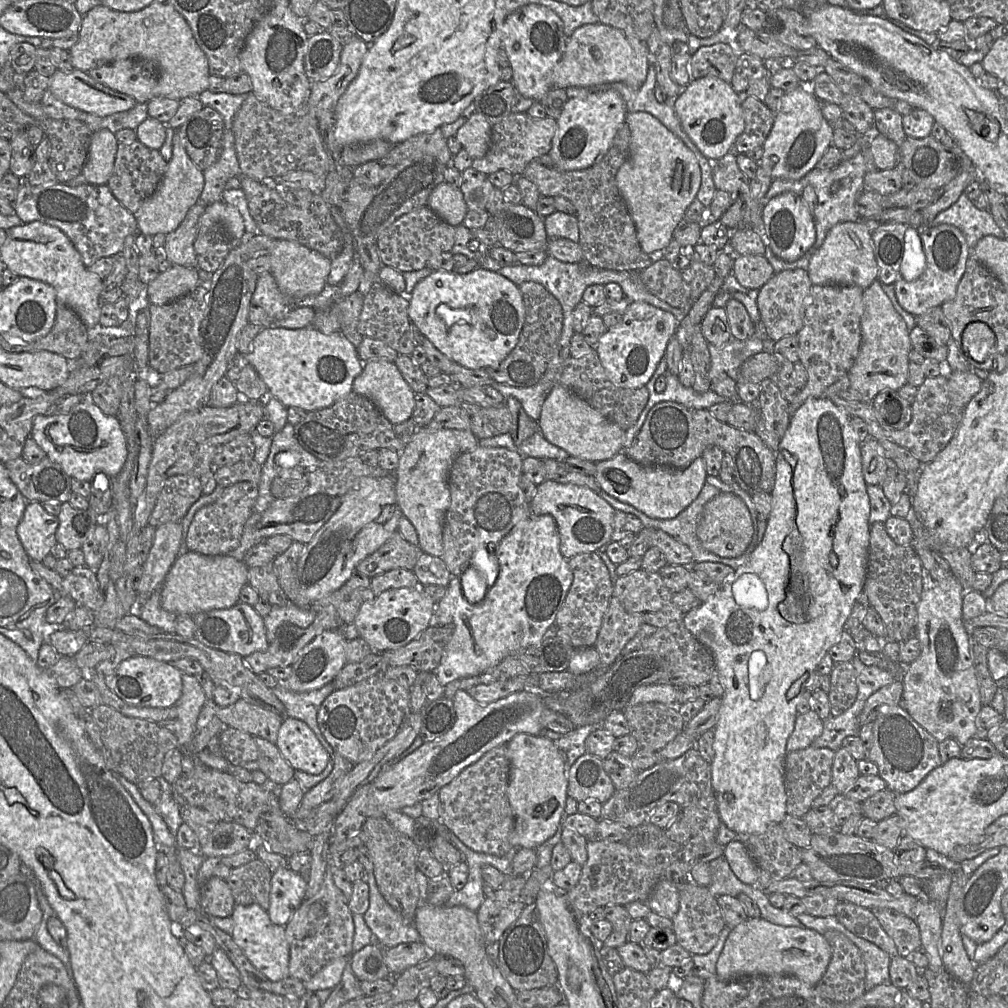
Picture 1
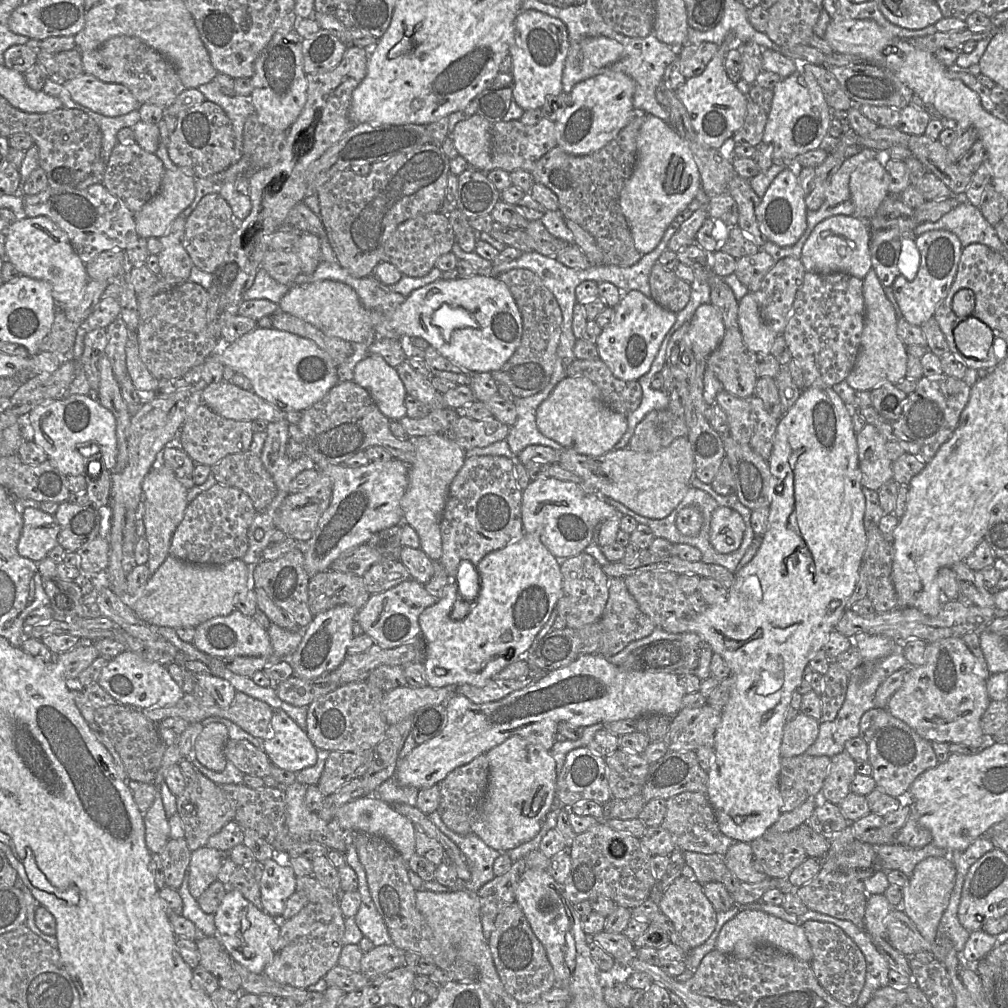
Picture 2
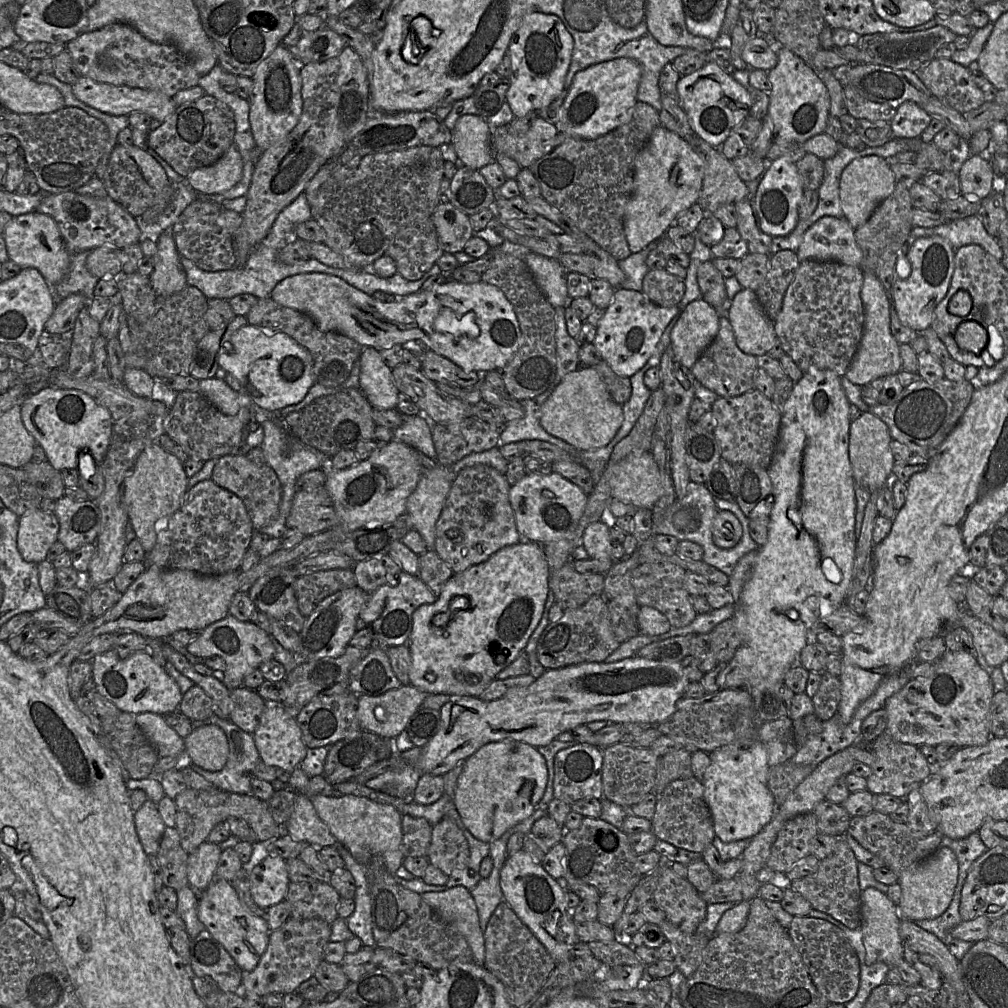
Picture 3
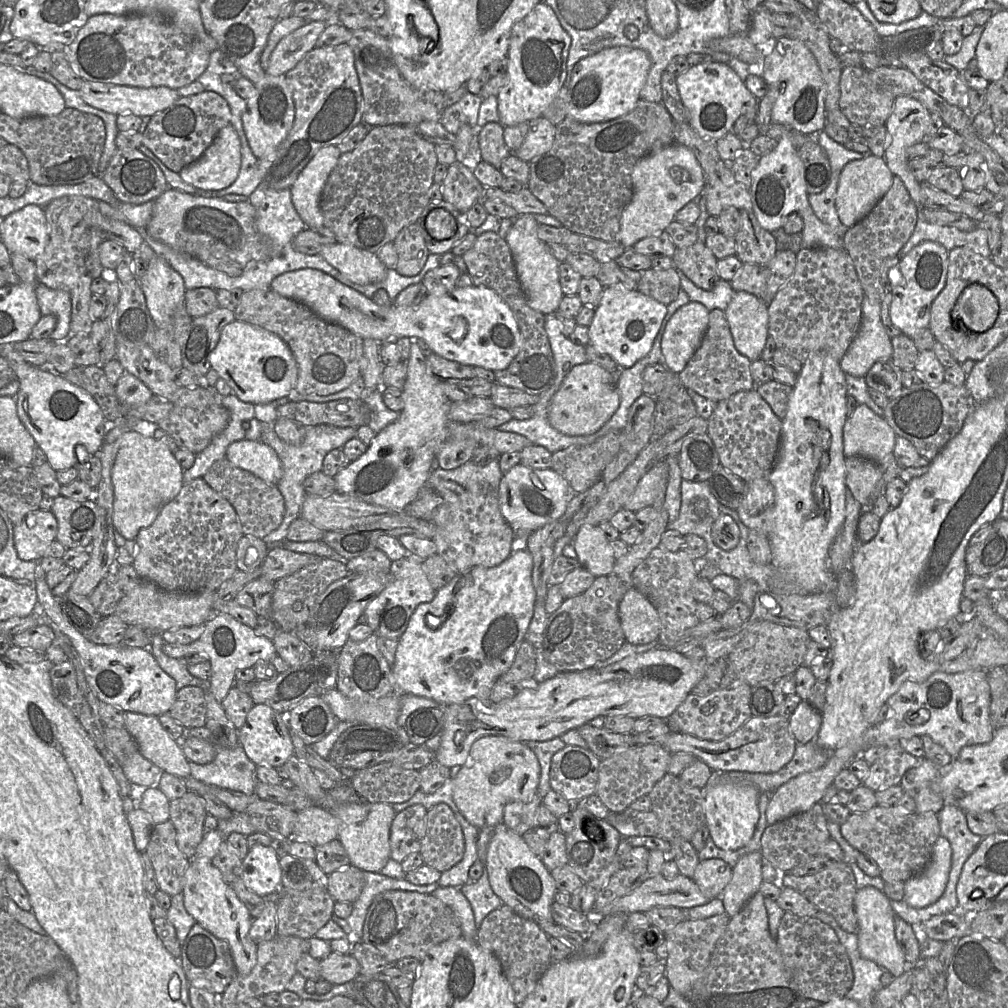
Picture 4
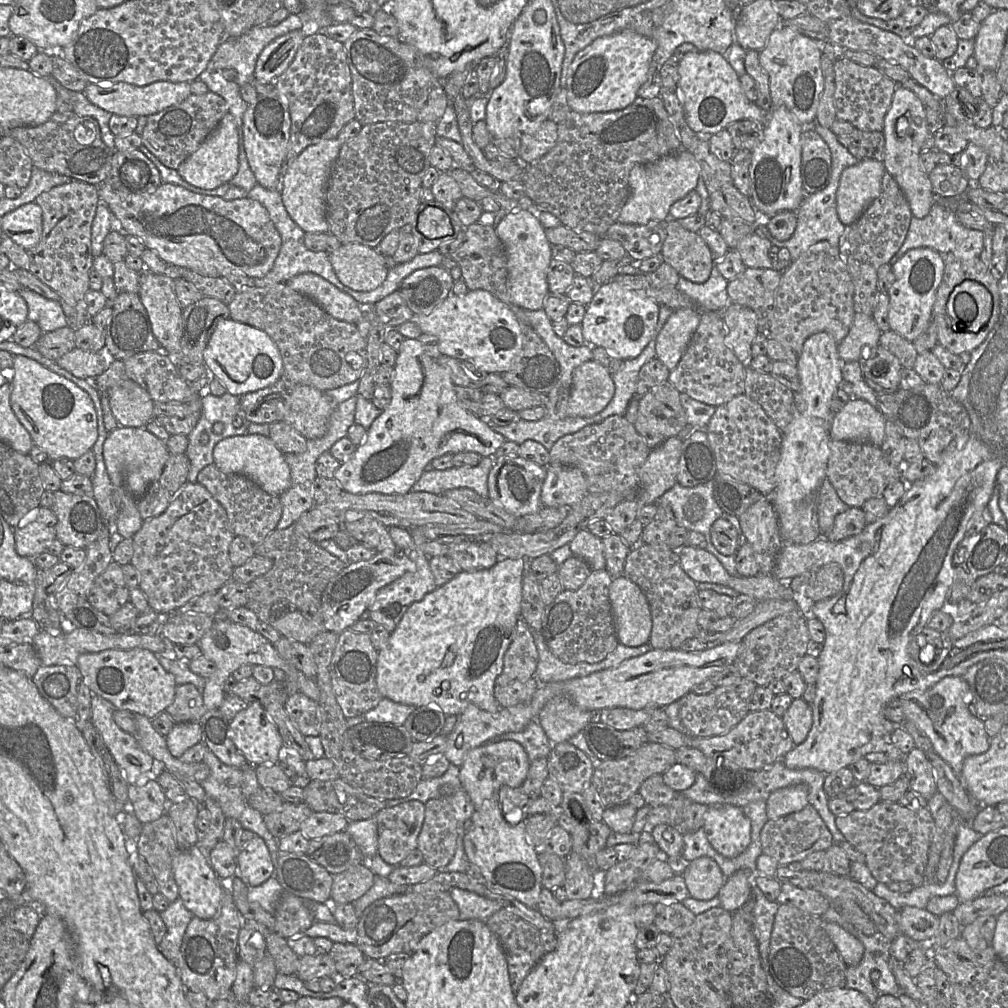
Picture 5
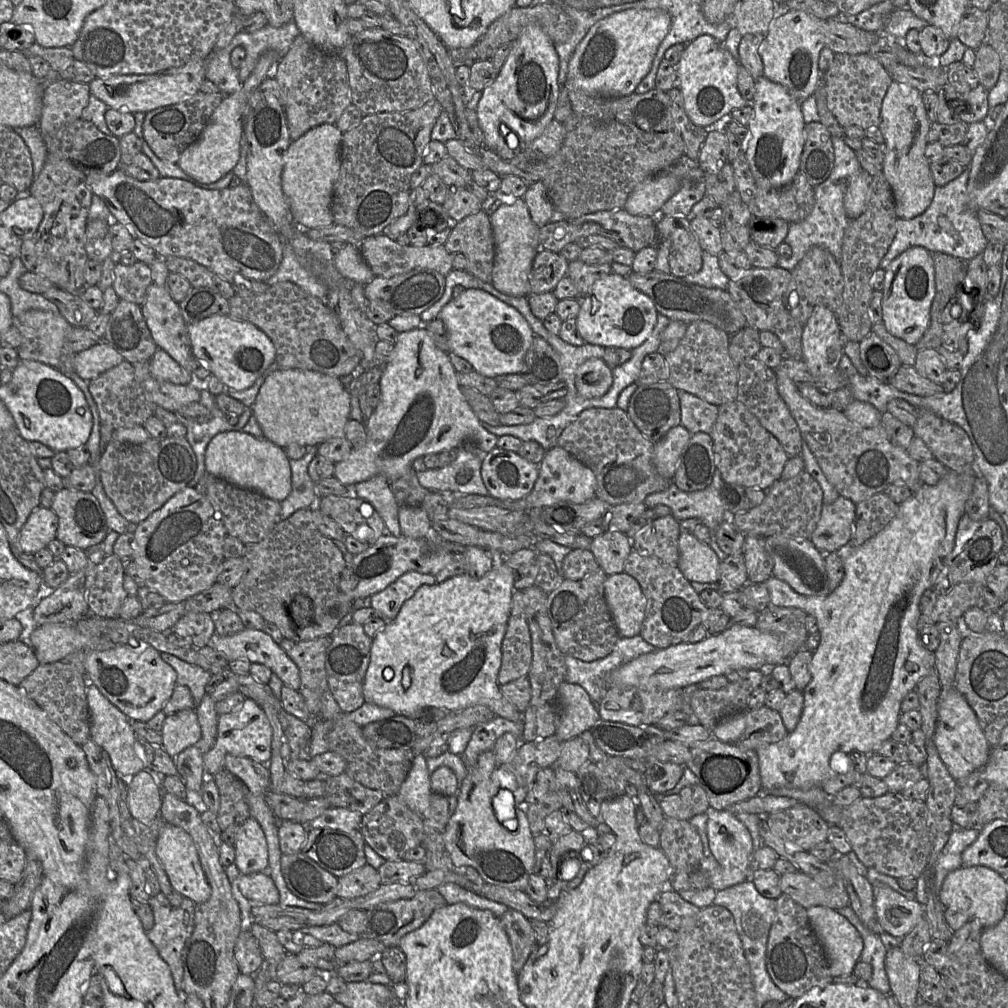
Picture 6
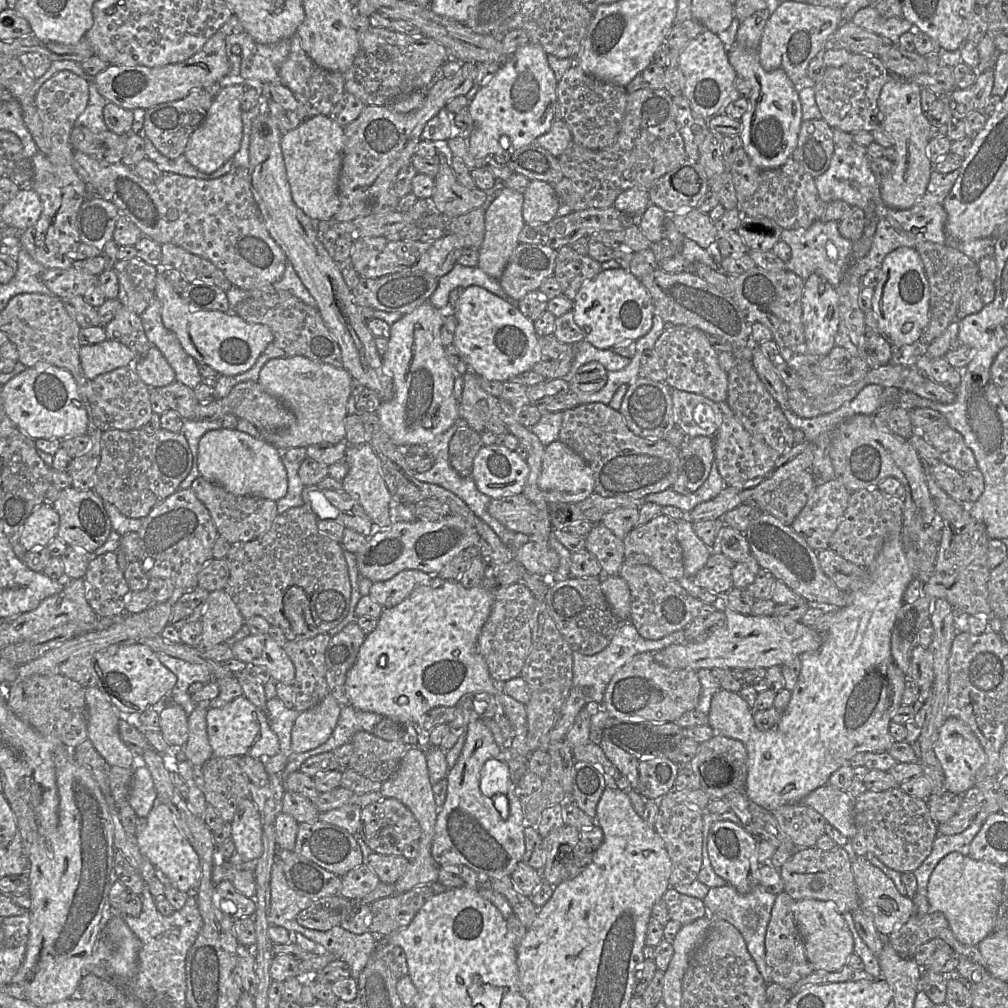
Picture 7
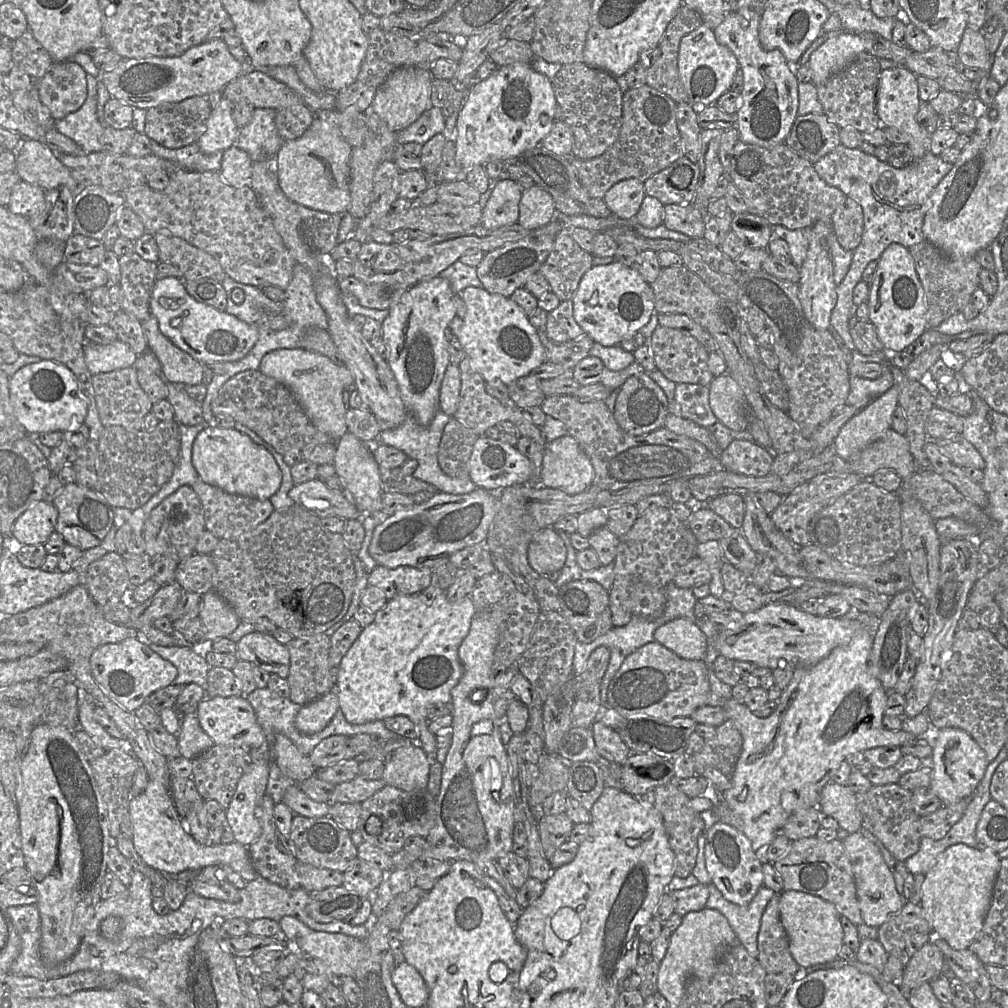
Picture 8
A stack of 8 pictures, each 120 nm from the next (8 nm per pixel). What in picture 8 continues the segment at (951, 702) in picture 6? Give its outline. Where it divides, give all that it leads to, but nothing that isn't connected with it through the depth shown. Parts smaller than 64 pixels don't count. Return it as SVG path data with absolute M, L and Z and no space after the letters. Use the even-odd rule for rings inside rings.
M952 727L933 731L933 751L929 760L932 769L929 788L943 806L973 795L989 764L985 752L974 739L964 730Z

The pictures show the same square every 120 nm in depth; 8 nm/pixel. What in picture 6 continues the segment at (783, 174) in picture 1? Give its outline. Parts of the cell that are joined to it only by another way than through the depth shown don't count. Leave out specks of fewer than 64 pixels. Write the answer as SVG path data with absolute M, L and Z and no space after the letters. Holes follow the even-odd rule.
M801 10L774 17L760 47L763 76L779 83L799 103L815 93L820 70L819 55L825 46L826 21Z

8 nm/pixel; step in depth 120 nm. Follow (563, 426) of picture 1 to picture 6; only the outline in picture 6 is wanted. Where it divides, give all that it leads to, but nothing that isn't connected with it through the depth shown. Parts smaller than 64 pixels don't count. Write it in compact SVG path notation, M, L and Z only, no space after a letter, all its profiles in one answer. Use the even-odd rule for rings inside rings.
M590 358L576 370L575 387L586 399L602 397L612 385L612 369L602 358Z

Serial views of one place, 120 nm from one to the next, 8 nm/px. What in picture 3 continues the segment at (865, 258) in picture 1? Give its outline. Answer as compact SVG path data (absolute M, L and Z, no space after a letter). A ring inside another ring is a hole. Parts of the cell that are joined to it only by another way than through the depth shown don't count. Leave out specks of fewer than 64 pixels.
M824 216L805 231L797 256L800 262L836 261L860 267L863 254L855 239L855 229L844 217Z

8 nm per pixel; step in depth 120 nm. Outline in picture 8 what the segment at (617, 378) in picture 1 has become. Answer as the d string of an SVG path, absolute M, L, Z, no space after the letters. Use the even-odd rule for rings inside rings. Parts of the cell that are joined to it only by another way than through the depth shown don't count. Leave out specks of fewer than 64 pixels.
M617 261L591 267L581 278L572 303L577 324L594 342L605 347L617 346L630 339L649 322L656 311L651 285L637 270Z

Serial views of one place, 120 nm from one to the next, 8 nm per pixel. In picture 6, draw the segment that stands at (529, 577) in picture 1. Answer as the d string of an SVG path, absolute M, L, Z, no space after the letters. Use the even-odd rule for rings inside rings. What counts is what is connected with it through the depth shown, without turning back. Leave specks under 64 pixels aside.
M524 548L503 556L502 563L479 579L464 573L442 583L419 587L403 604L397 617L388 621L385 628L372 638L370 662L363 682L365 701L407 717L423 708L454 711L484 705L495 716L523 722L523 714L502 695L497 676L514 591L514 573L520 565L534 560L536 553L534 548Z

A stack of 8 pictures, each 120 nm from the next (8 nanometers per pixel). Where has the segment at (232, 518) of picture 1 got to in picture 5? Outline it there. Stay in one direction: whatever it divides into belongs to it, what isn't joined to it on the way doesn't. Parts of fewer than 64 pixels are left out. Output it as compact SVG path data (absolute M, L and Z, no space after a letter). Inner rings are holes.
M185 483L166 510L143 520L141 528L132 537L133 556L130 563L140 575L139 588L150 608L160 616L169 616L193 598L218 591L231 581L234 568L229 559L229 546L235 536L222 505L202 485Z

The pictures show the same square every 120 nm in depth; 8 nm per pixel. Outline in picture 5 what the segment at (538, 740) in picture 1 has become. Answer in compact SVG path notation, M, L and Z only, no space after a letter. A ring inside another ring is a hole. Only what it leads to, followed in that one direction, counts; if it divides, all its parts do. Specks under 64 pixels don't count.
M493 740L469 750L460 766L459 778L475 809L496 797L501 786L518 787L526 779L530 761L525 749L513 740Z

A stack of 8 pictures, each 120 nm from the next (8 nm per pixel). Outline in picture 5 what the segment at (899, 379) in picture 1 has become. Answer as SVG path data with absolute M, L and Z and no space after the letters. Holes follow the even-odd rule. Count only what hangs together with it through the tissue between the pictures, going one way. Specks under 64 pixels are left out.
M856 313L846 337L838 344L838 354L843 362L859 361L865 346L870 349L880 344L882 331L872 315Z

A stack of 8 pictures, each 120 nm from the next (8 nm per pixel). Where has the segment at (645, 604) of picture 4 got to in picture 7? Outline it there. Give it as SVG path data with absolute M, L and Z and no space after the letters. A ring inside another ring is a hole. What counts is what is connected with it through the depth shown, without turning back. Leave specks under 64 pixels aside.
M619 575L604 576L601 589L616 618L620 622L630 621L631 595L626 581Z

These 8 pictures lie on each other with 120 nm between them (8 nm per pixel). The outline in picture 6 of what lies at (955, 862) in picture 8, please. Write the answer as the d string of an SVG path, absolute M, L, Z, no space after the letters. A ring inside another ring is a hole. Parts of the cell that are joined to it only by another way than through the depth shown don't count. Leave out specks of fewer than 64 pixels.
M961 866L947 874L939 899L947 908L965 911L970 920L977 920L986 929L995 926L1006 914L1007 884L999 873L986 866Z

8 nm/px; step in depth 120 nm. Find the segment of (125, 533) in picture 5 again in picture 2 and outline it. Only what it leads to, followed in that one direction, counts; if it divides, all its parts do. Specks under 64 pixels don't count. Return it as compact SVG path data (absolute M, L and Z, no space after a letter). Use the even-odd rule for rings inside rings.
M157 458L151 471L143 480L142 491L144 507L142 520L146 530L145 538L149 544L147 566L151 577L170 555L173 534L182 522L188 505L188 489L177 480L173 471L164 464L163 458Z

